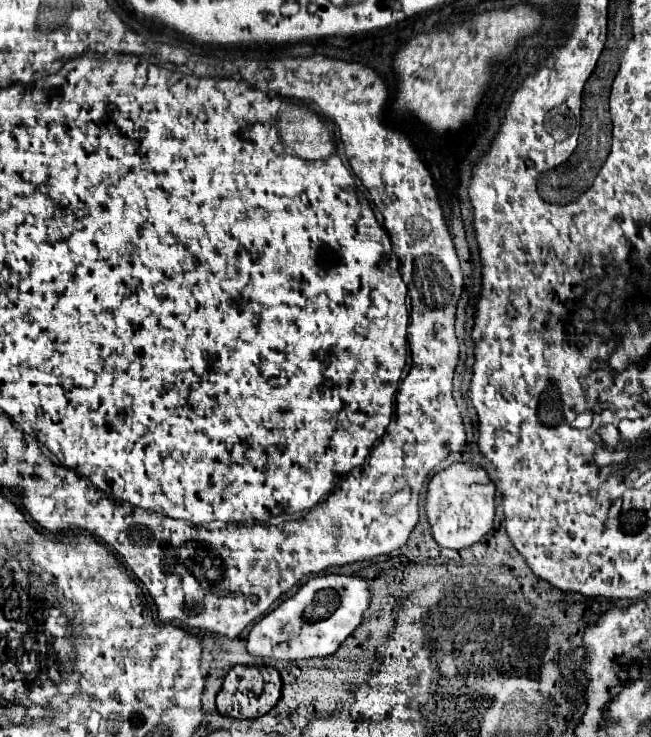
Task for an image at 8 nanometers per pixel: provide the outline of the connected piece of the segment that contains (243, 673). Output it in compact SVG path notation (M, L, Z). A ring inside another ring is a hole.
M234 666L222 684L222 690L216 696L218 712L232 718L258 718L264 716L268 710L272 710L280 700L282 690L282 678L276 668L268 666Z

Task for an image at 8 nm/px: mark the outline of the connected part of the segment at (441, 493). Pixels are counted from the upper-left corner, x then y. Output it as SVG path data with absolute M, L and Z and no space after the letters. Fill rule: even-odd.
M456 462L446 470L434 474L428 486L426 512L432 526L432 536L440 546L462 550L480 542L494 526L496 514L496 486L486 468L472 462Z

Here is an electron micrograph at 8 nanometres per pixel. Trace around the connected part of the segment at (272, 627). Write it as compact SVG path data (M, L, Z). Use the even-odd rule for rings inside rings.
M324 574L310 578L298 592L264 616L248 634L248 652L280 660L332 656L340 644L362 624L372 600L370 584L360 576Z

